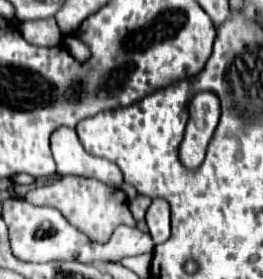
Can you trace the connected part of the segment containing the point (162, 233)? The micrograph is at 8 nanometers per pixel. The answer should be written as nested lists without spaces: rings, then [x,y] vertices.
[[[153,200],[153,204],[147,210],[147,226],[155,244],[163,244],[171,236],[169,204],[165,200]]]

